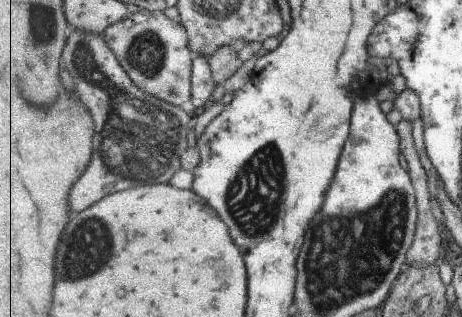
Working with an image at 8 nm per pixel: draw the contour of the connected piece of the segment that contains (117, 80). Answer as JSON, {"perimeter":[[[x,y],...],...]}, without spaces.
{"perimeter":[[[72,30],[72,36],[68,38],[68,44],[64,49],[64,67],[73,77],[74,88],[95,122],[95,155],[84,176],[80,176],[80,180],[76,182],[76,188],[72,188],[72,212],[78,214],[106,196],[123,190],[138,188],[145,184],[170,183],[176,172],[184,168],[184,156],[180,156],[180,153],[186,143],[186,132],[189,129],[189,109],[170,104],[134,85],[132,78],[120,64],[119,57],[112,52],[105,35]]]}

